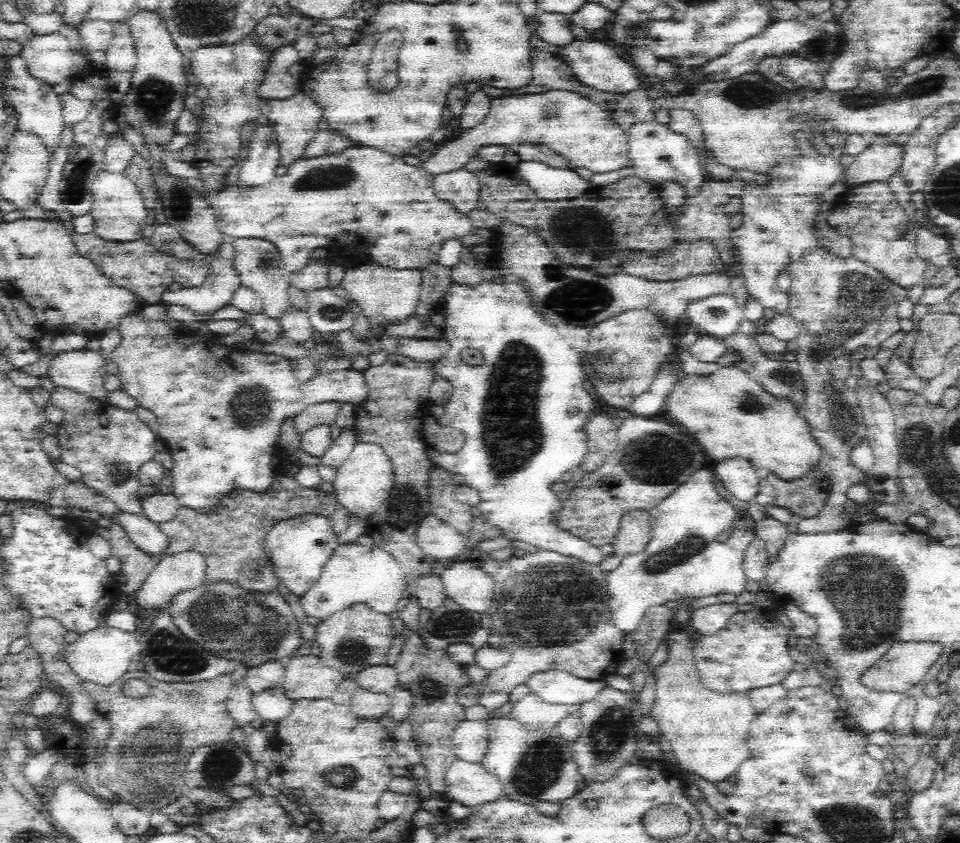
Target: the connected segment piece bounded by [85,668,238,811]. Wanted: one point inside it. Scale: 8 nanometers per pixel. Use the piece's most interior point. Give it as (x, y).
(151, 738)

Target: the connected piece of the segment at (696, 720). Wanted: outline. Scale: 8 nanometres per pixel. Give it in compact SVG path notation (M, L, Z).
M684 631L670 632L667 636L668 658L657 667L656 696L650 715L657 721L659 736L670 742L676 758L676 770L694 775L716 786L720 782L733 781L742 763L752 758L748 746L750 724L757 715L746 694L714 694L698 678L694 666L693 639Z

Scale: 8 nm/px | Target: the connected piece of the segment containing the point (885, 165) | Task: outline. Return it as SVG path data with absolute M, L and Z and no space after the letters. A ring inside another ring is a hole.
M874 133L868 146L853 158L853 162L845 169L846 188L862 184L862 182L870 182L870 180L886 181L890 176L898 174L903 159L903 144L889 134Z

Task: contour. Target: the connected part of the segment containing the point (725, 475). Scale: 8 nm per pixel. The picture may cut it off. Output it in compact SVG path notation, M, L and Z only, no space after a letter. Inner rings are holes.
M733 457L716 462L716 476L723 486L738 500L751 502L759 491L759 474L743 457Z

